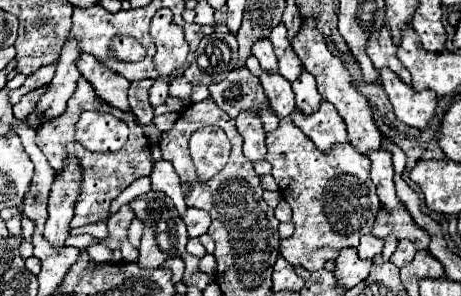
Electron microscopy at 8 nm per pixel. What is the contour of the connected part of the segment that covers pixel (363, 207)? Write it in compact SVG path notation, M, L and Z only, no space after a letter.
M281 118L279 128L271 134L267 134L267 156L265 160L273 164L273 178L279 184L279 190L287 204L293 210L293 224L295 224L295 234L287 240L281 242L281 256L293 264L293 266L303 266L307 270L321 270L327 260L335 260L339 256L341 248L347 246L359 246L359 238L363 234L371 234L375 216L381 208L379 196L375 192L375 184L369 178L369 168L371 162L367 156L359 154L353 146L339 144L333 146L329 152L321 152L293 122L291 118Z

